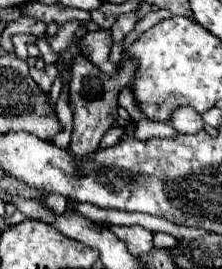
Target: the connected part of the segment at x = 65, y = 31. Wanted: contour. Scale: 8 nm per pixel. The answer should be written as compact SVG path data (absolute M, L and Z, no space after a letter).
M68 20L68 22L64 22L64 24L58 28L56 36L46 36L50 48L52 48L54 52L64 52L64 50L70 46L72 36L74 36L74 32L78 30L78 26L80 26L78 20Z

